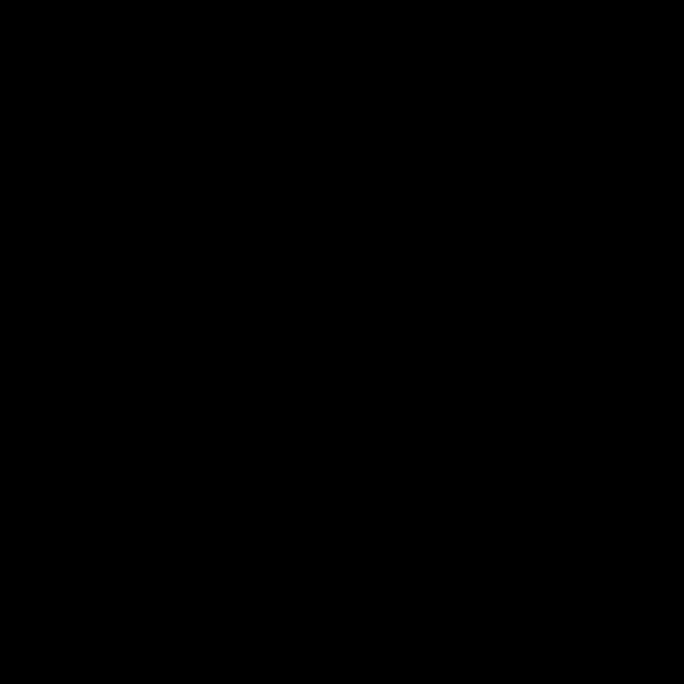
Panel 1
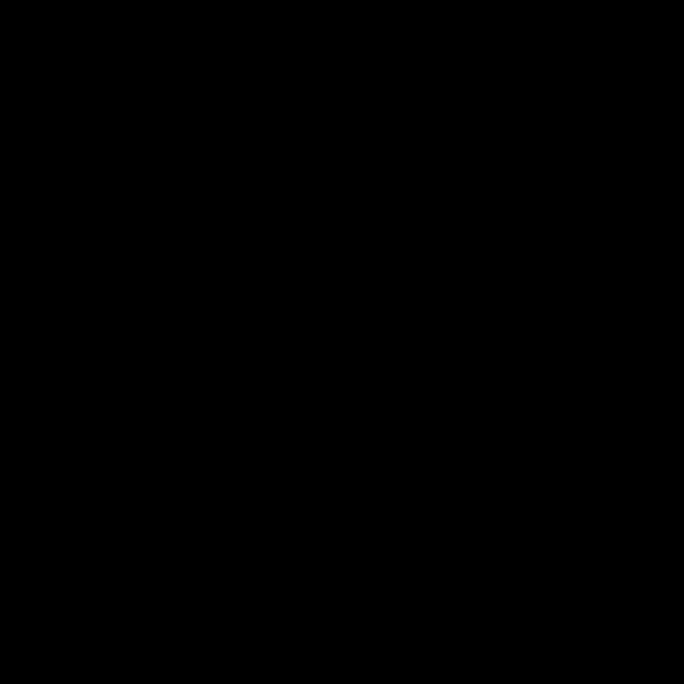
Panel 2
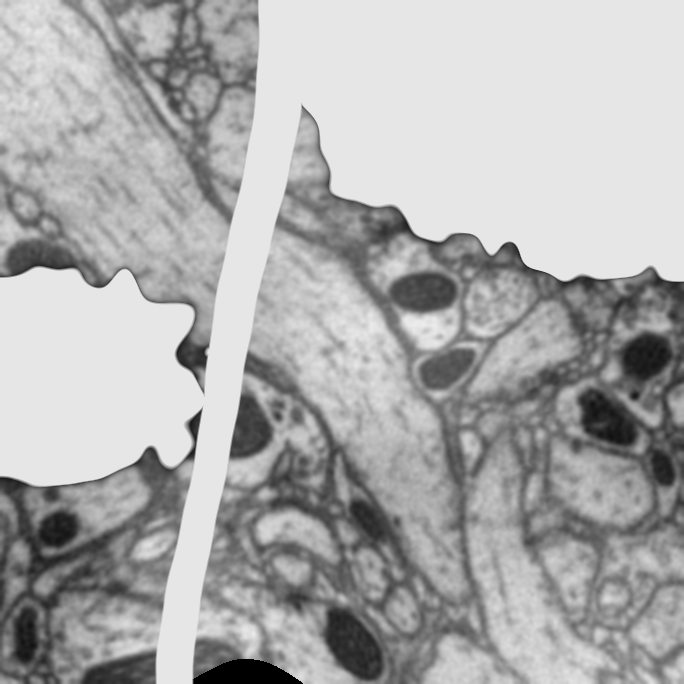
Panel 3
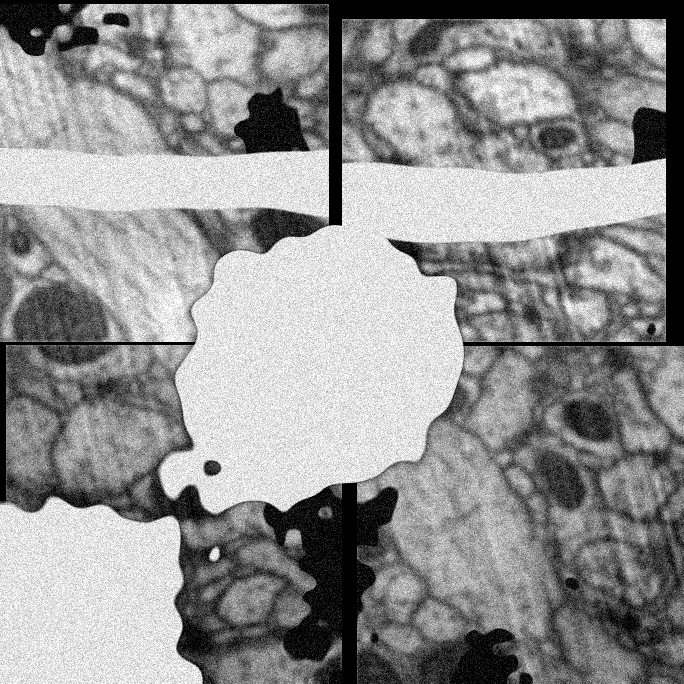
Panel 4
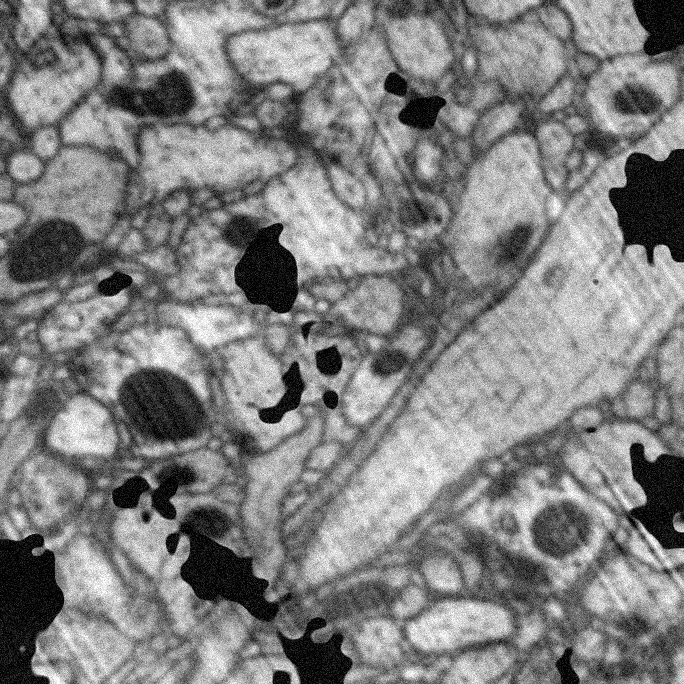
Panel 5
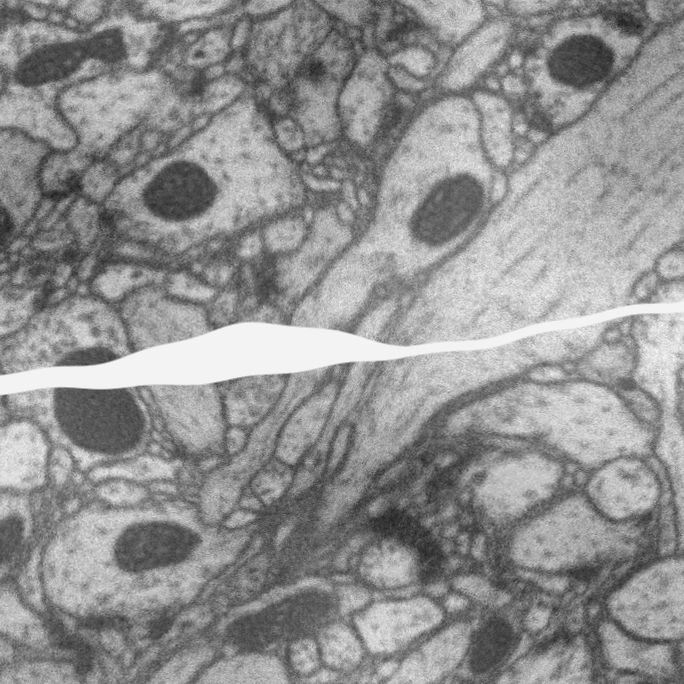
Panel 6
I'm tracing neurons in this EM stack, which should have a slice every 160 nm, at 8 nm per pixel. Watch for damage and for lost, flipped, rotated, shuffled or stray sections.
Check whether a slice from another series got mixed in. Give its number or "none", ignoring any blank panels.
none

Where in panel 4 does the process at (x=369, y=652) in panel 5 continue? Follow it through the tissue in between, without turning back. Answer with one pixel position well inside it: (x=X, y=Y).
(x=397, y=590)

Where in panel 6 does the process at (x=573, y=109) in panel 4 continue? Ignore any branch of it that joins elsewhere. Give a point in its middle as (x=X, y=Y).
(x=105, y=109)

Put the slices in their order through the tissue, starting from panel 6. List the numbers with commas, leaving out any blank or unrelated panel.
6, 5, 3, 4

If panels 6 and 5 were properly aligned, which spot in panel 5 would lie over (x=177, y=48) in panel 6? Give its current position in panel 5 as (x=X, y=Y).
(x=246, y=106)

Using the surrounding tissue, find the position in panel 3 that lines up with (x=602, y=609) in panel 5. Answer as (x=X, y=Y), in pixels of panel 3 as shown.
(x=145, y=514)

